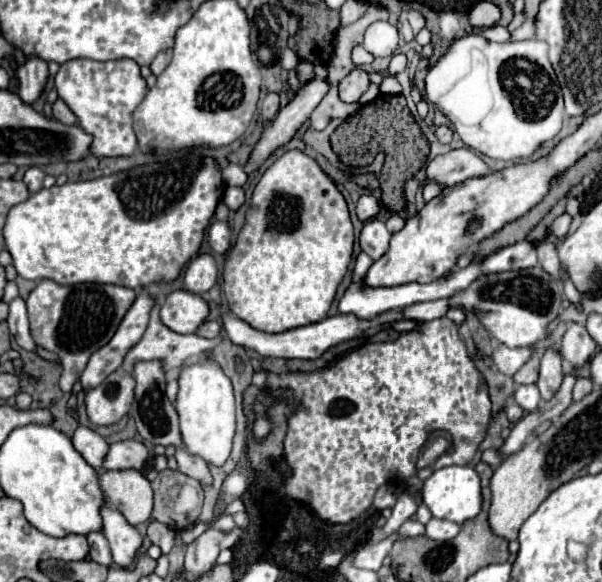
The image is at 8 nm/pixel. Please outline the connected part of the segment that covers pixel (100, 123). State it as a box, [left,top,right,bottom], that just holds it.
[55,60,147,158]

